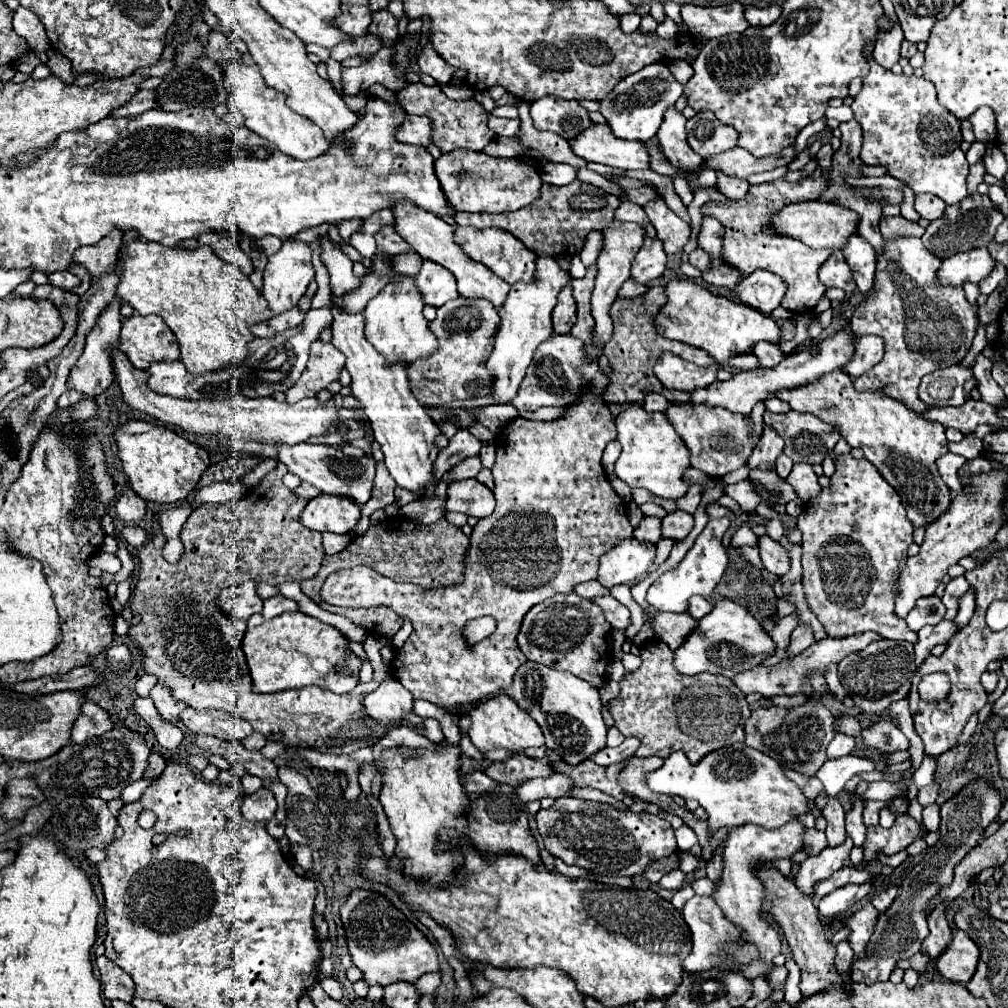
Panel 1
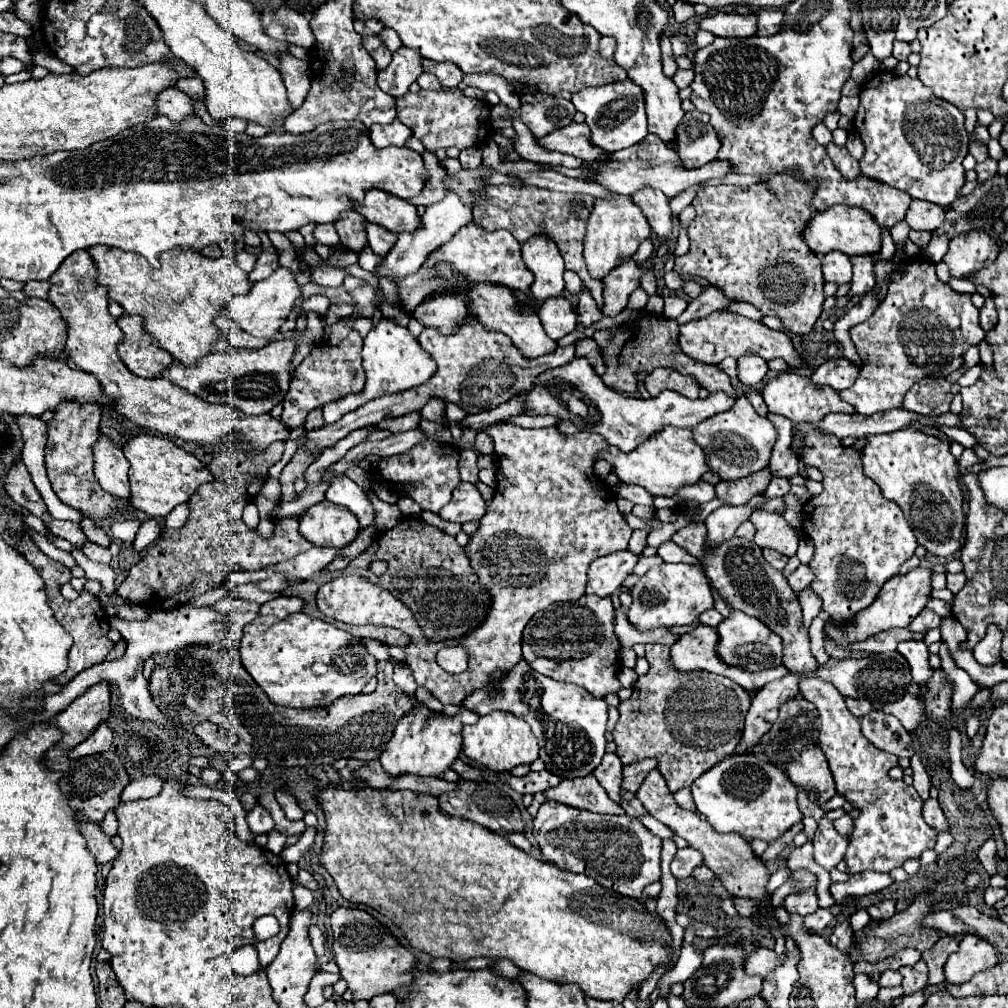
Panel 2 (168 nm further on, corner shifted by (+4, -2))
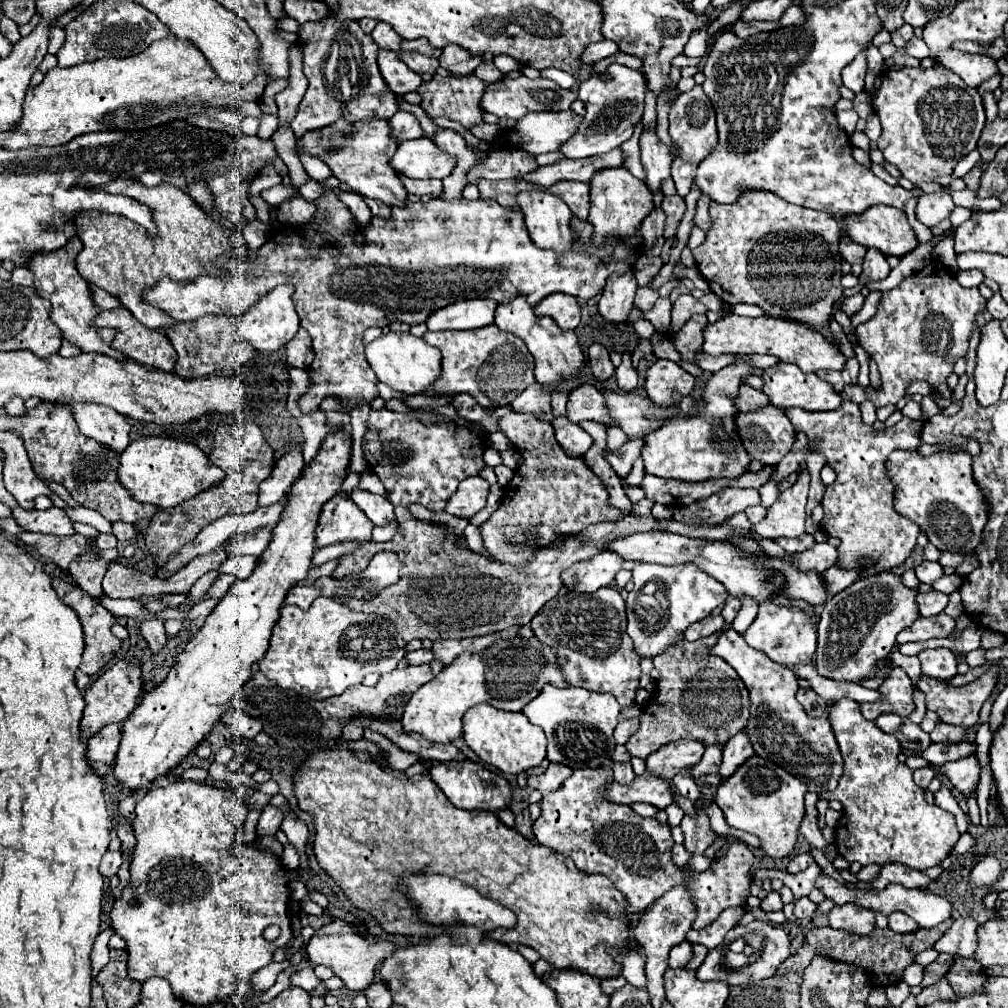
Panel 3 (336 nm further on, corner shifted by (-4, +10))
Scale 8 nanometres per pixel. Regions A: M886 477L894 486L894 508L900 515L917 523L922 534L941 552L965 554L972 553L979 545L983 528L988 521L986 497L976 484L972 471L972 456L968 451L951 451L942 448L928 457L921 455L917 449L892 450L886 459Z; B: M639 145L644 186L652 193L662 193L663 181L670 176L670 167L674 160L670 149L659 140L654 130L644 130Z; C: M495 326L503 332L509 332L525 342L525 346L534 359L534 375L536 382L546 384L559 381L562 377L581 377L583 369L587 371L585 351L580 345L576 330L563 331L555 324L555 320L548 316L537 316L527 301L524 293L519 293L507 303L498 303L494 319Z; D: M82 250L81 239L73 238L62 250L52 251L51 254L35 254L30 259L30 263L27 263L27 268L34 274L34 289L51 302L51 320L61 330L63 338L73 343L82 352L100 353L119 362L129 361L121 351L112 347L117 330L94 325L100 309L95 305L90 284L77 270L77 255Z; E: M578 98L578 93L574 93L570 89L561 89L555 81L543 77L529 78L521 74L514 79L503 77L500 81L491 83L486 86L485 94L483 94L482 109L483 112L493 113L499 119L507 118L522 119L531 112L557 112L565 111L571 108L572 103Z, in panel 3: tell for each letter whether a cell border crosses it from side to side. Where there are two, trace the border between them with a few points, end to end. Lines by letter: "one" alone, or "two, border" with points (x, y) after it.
A: one
B: one
C: one
D: one
E: one

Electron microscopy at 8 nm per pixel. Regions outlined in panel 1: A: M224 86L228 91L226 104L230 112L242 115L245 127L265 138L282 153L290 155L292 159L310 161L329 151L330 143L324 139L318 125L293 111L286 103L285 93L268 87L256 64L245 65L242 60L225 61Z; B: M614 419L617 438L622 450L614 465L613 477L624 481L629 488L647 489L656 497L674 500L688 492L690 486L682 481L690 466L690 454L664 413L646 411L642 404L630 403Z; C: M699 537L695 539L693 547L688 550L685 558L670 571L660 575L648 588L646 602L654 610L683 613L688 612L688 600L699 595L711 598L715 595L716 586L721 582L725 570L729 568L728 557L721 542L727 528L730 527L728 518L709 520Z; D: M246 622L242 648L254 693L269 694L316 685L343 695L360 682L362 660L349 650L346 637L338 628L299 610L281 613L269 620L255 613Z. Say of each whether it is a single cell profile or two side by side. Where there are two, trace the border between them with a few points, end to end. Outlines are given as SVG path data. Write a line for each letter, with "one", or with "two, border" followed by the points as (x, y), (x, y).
A: one
B: one
C: one
D: one

